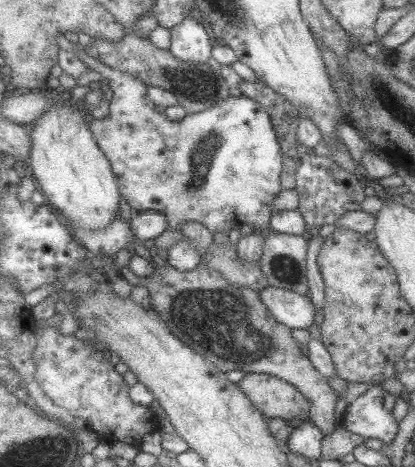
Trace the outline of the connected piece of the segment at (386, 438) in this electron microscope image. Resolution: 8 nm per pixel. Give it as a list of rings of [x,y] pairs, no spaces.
[[[370,385],[361,396],[351,400],[341,424],[349,430],[367,438],[374,445],[391,445],[399,432],[399,423],[392,411],[385,409],[383,398],[388,394],[381,385]]]

